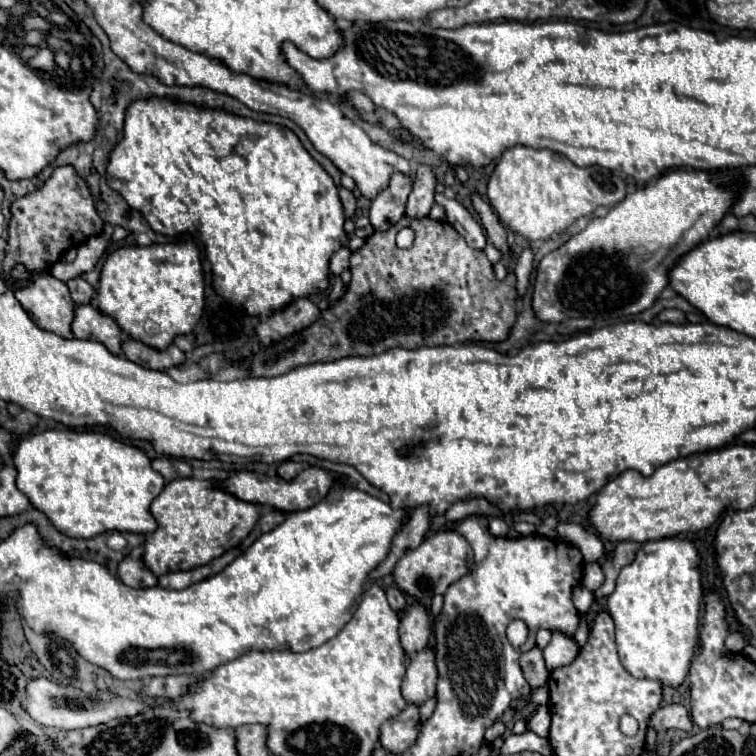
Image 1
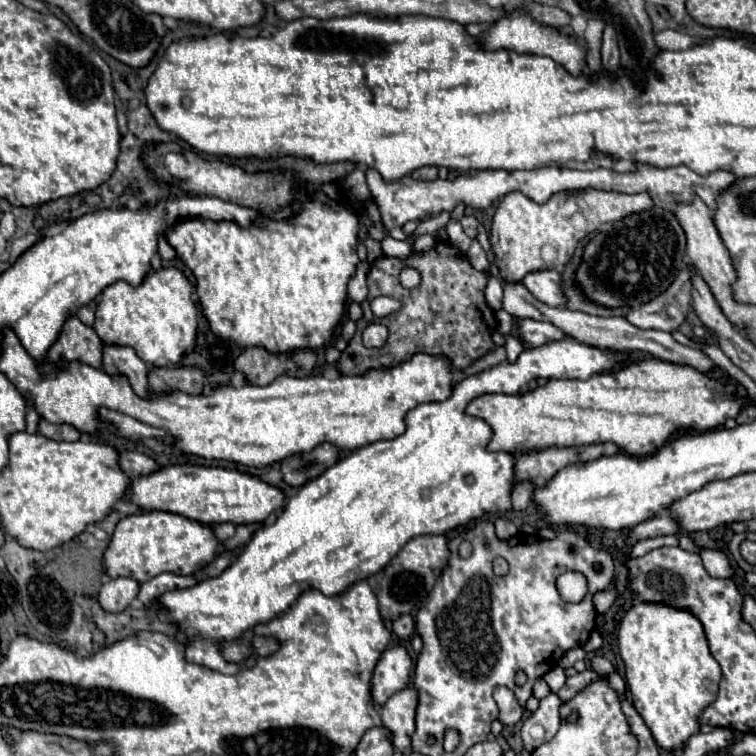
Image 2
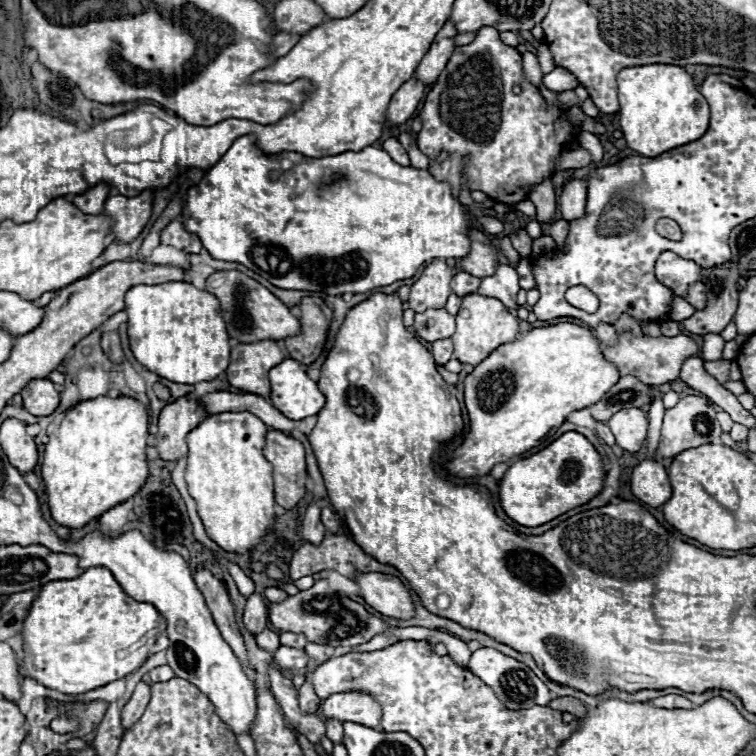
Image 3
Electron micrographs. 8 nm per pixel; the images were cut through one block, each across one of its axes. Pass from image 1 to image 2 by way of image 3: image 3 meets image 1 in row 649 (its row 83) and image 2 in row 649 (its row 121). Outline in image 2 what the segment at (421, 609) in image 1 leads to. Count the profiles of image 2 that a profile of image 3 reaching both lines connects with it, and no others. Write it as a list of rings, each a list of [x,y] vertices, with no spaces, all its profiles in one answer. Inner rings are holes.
[[[404,646],[388,648],[378,660],[372,676],[372,700],[380,708],[394,692],[402,690],[410,682],[412,658]]]

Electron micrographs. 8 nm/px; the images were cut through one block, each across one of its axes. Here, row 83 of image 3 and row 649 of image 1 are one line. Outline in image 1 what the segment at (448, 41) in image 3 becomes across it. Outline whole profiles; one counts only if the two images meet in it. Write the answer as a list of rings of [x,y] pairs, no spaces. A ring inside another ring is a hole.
[[[424,648],[422,652],[416,652],[410,658],[406,678],[402,682],[402,694],[408,702],[414,704],[424,704],[430,696],[436,694],[436,660],[434,660],[434,650]]]

